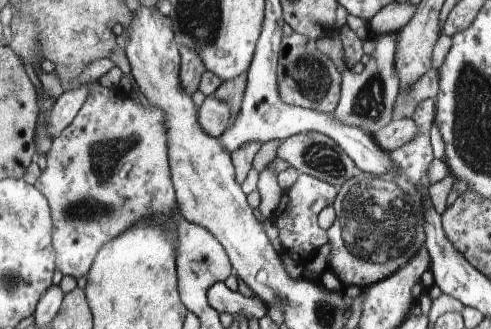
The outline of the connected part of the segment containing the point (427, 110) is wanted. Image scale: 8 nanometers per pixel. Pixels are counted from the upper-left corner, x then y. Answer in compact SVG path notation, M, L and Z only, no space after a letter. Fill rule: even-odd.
M428 99L419 104L418 110L412 117L419 128L418 136L413 138L411 143L405 144L390 154L391 161L396 167L396 173L376 176L363 171L339 188L338 198L333 205L336 211L336 220L333 225L328 227L327 232L330 244L333 246L330 253L330 271L338 278L343 287L365 290L374 283L387 279L407 266L426 245L424 191L430 189L430 169L436 160L433 146L431 146L431 126L435 119L435 102L433 100Z

